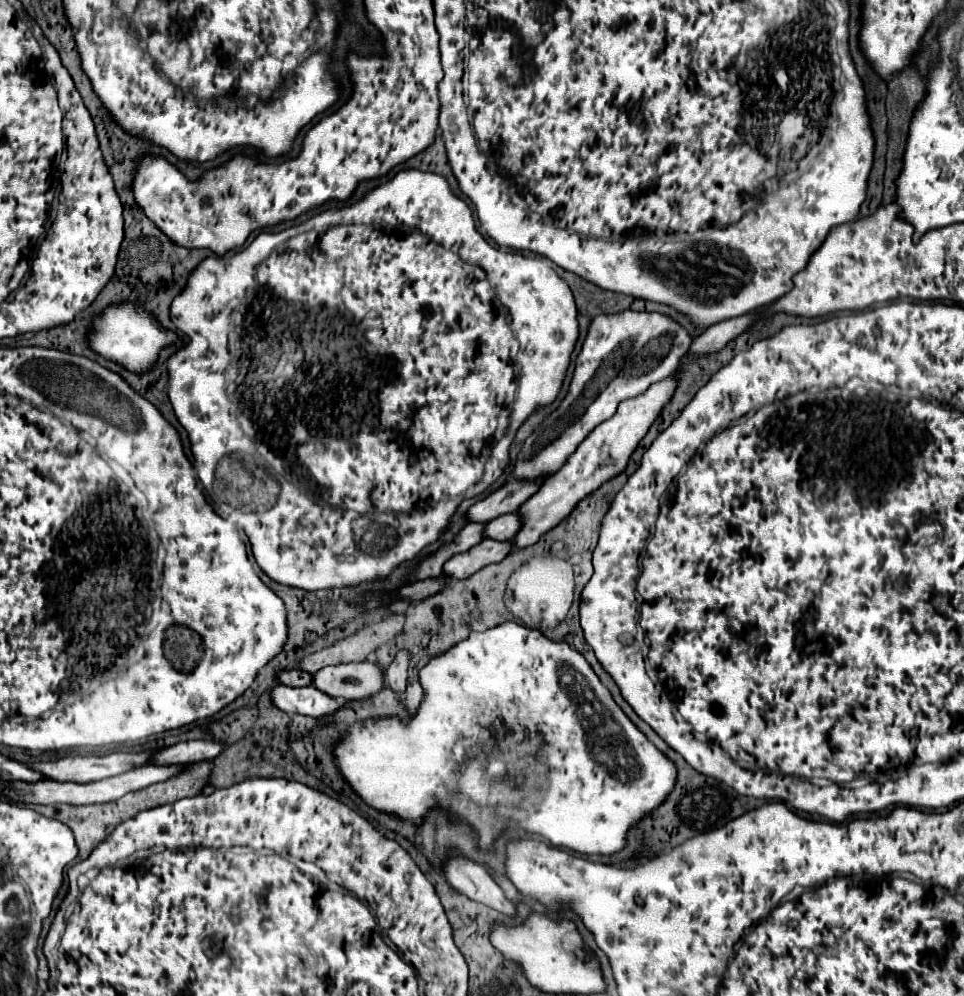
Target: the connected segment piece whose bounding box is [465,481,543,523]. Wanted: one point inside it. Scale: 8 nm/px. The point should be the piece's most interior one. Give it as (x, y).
(507, 499)

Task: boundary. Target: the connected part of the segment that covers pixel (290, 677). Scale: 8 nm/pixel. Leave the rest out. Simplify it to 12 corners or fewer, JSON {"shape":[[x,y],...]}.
{"shape":[[283,669],[277,673],[279,685],[305,687],[311,675],[301,669]]}

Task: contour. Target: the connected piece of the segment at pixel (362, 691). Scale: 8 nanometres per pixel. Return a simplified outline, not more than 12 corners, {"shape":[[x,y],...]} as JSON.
{"shape":[[373,661],[323,667],[313,687],[347,701],[383,687]]}

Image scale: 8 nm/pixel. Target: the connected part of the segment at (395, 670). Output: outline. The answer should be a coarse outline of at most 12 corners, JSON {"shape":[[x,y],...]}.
{"shape":[[399,649],[385,669],[393,691],[405,691],[409,651]]}

